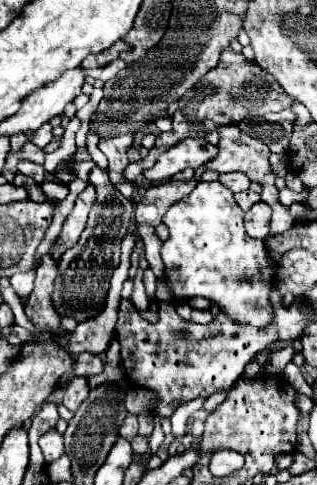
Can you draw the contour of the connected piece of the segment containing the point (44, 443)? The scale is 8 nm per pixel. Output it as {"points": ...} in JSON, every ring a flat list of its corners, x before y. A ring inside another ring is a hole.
{"points":[[55,430,45,432,41,436,41,440,39,440,39,446,41,446,43,454,45,454,45,462,47,464,51,464,53,460,57,460,65,452,65,448,63,448,63,436,57,434]]}

